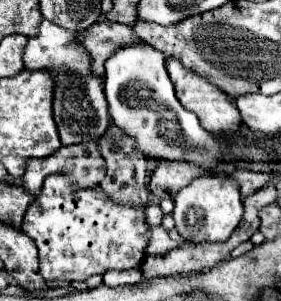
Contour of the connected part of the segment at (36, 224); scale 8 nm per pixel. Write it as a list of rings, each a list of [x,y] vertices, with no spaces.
[[[52,174],[44,180],[40,194],[34,198],[30,208],[26,210],[22,230],[36,242],[40,250],[40,276],[44,280],[84,280],[94,274],[104,274],[108,270],[126,270],[142,264],[146,256],[146,246],[150,244],[150,228],[146,222],[144,208],[138,210],[134,206],[124,206],[108,198],[100,186],[76,190],[66,174]]]

